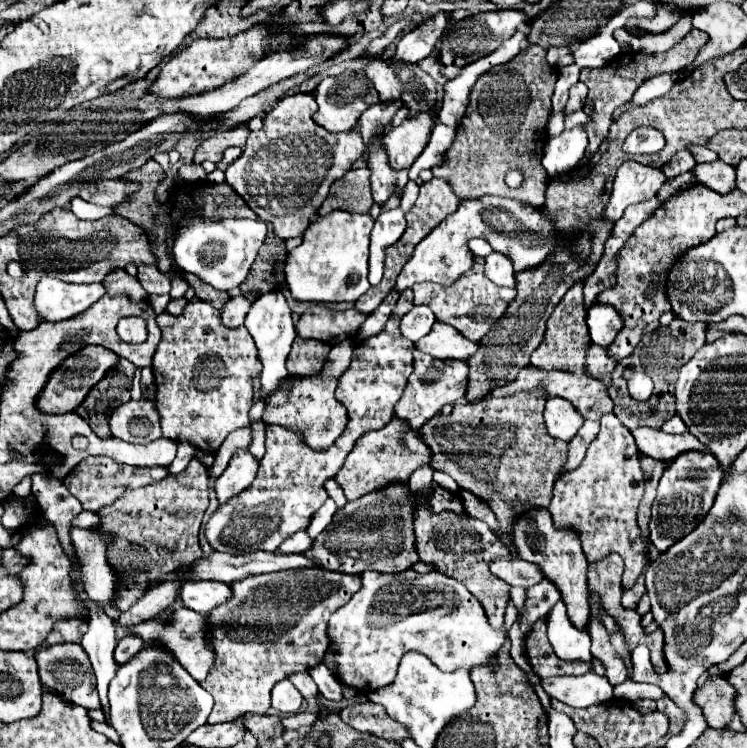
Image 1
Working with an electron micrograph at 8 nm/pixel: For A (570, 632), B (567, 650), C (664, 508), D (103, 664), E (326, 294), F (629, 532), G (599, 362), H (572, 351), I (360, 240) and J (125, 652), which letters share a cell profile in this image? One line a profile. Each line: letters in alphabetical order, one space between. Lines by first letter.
A B
C
D
E I
F
G
H
J

